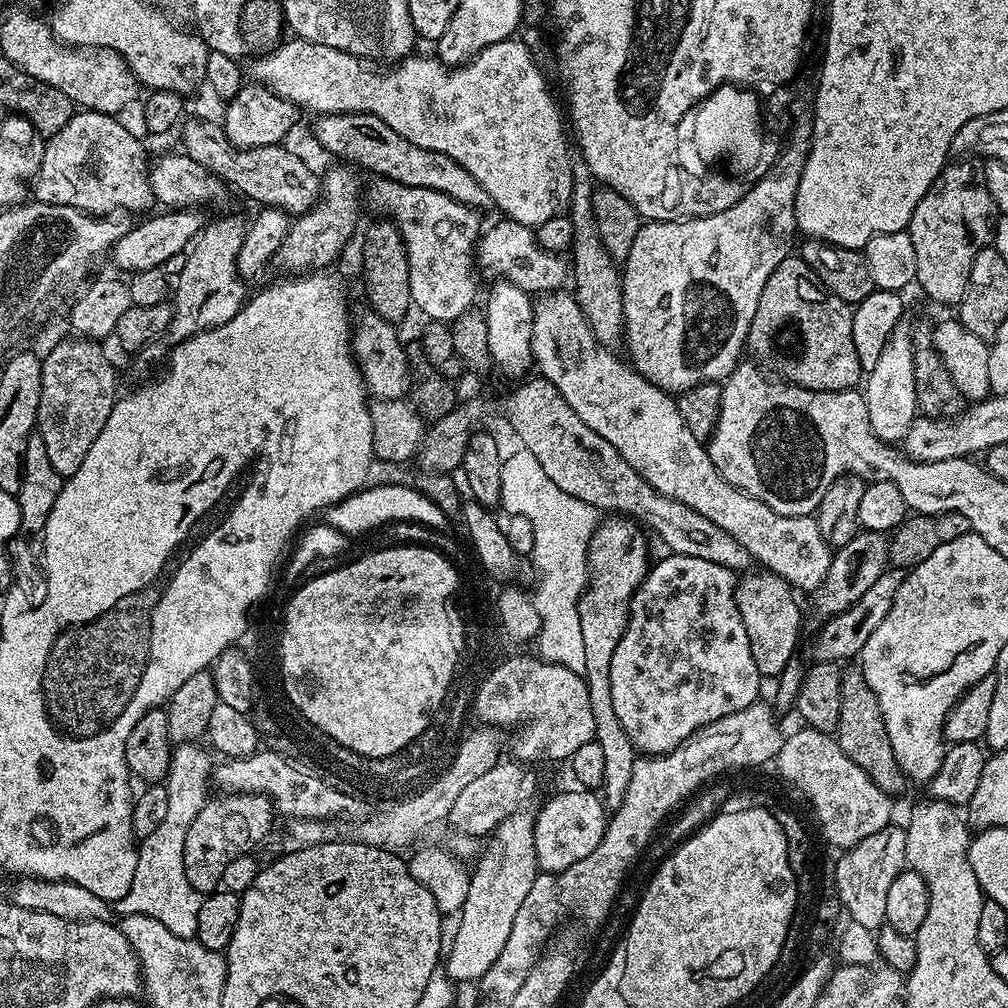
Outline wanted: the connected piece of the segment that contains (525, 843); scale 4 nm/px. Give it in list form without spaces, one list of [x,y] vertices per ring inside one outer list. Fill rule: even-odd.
[[[521,810],[514,812],[512,815],[505,818],[496,831],[491,833],[490,841],[492,845],[488,848],[488,853],[481,858],[474,871],[471,873],[472,881],[470,882],[470,894],[466,896],[466,902],[463,908],[460,909],[460,925],[458,926],[458,934],[454,938],[454,942],[450,946],[450,949],[446,954],[446,964],[448,960],[448,968],[446,967],[446,975],[449,980],[453,982],[459,982],[459,980],[472,980],[472,982],[479,982],[481,978],[486,974],[486,970],[490,970],[490,966],[498,958],[498,954],[502,954],[502,946],[506,946],[506,938],[510,938],[510,926],[514,926],[514,917],[518,915],[518,909],[522,907],[522,901],[526,899],[526,894],[530,894],[530,886],[534,886],[534,878],[538,875],[538,867],[535,854],[535,824],[536,821],[531,815],[529,817],[526,814],[527,811]]]

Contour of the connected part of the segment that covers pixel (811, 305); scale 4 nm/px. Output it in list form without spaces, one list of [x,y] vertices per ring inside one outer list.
[[[789,254],[785,260],[778,262],[778,270],[770,274],[770,279],[762,289],[758,310],[754,310],[754,322],[750,322],[746,348],[749,353],[756,355],[755,363],[761,369],[800,388],[815,392],[847,392],[855,389],[862,380],[858,353],[854,350],[852,308],[842,298],[832,295],[816,277],[814,270],[810,270],[810,266],[806,266],[806,262],[796,254]]]

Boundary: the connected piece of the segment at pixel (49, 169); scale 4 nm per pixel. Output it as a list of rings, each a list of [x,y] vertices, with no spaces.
[[[78,110],[69,123],[45,143],[42,162],[34,177],[33,197],[43,204],[58,204],[80,209],[89,215],[110,216],[116,210],[138,212],[154,202],[148,180],[148,157],[141,142],[120,122],[115,115]]]

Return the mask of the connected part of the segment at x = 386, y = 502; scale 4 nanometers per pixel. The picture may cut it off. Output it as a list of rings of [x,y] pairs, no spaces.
[[[384,484],[373,486],[365,487],[359,492],[352,493],[346,499],[331,505],[326,514],[329,525],[349,536],[355,536],[355,534],[362,534],[388,522],[420,522],[428,528],[442,528],[450,520],[446,512],[440,510],[438,506],[434,505],[434,502],[430,502],[411,485]]]

